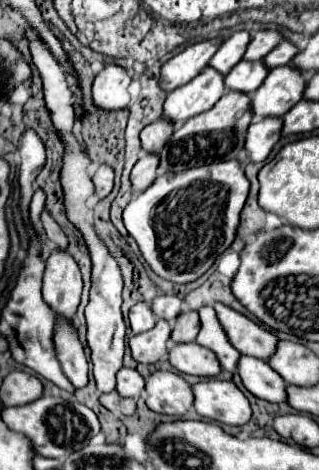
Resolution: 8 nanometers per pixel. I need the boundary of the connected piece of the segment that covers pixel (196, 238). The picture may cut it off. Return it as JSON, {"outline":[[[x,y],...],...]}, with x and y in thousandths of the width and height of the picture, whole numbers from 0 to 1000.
{"outline":[[[746,340],[677,345],[564,370],[508,370],[483,383],[470,400],[458,400],[395,438],[389,481],[401,498],[426,511],[451,553],[483,583],[552,604],[589,604],[621,596],[671,562],[671,553],[734,515],[752,472],[752,447],[777,421],[777,400],[784,387],[771,383]]]}

